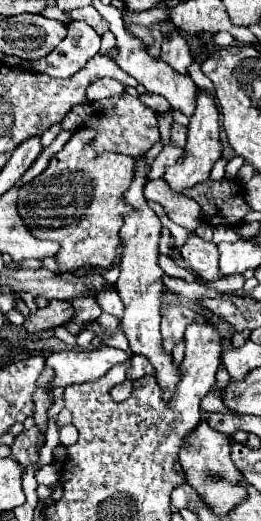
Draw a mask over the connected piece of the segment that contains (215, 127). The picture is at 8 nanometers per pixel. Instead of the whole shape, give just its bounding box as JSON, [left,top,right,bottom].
[164,89,222,193]

